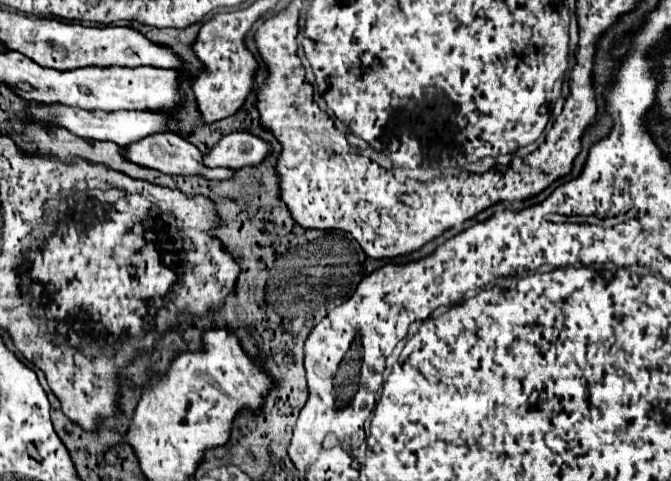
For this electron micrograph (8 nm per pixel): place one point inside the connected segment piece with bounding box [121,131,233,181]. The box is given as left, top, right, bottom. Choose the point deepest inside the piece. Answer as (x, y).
(166, 152)

